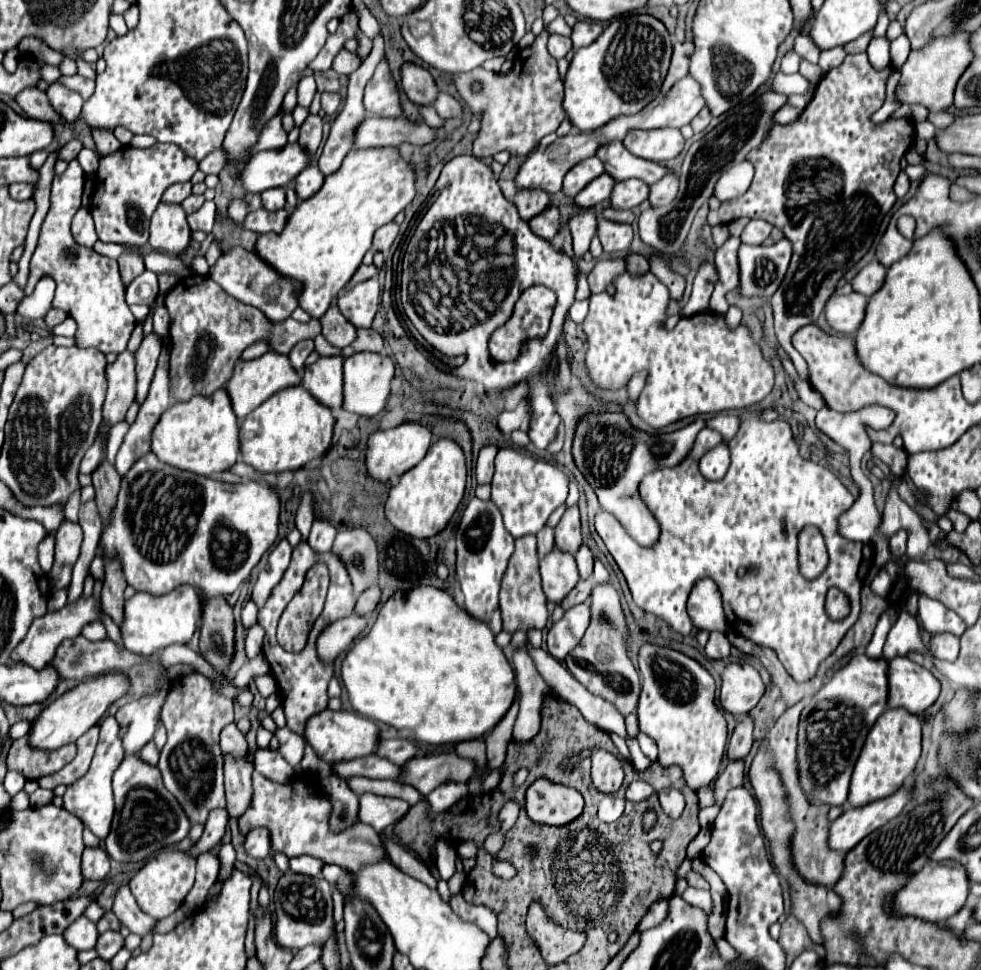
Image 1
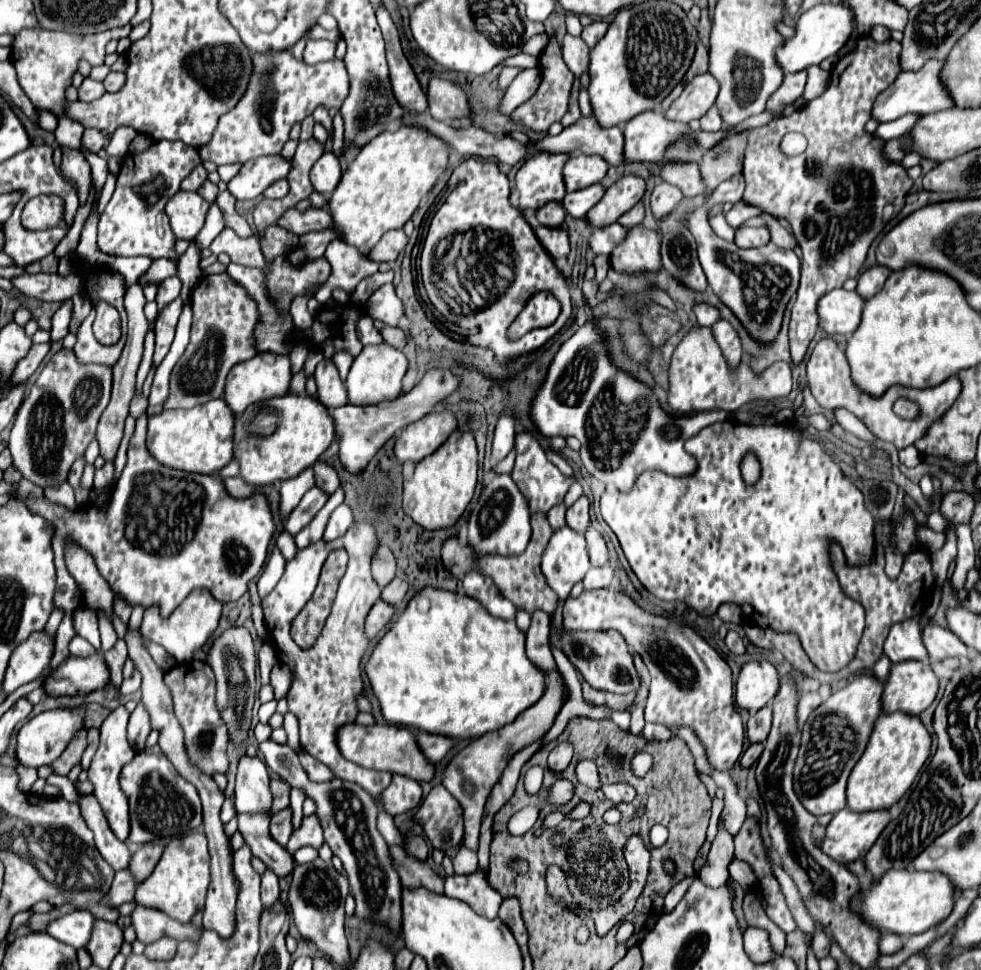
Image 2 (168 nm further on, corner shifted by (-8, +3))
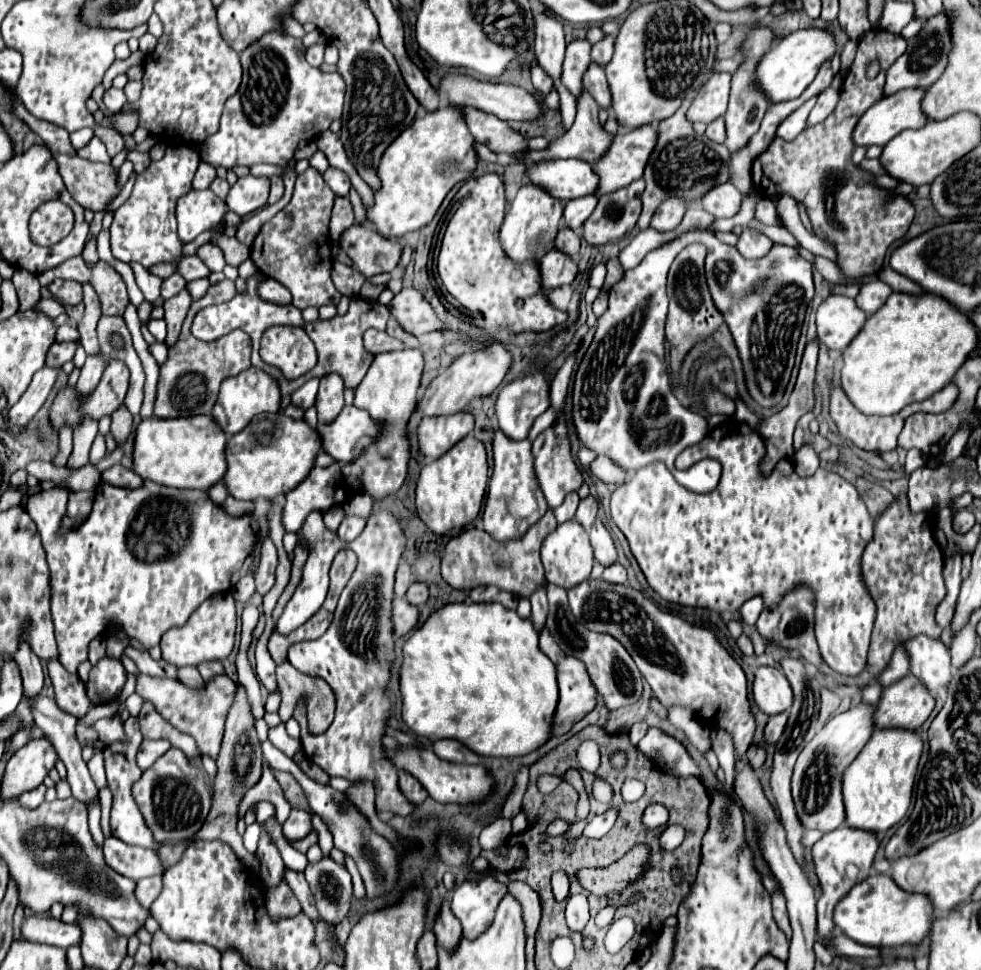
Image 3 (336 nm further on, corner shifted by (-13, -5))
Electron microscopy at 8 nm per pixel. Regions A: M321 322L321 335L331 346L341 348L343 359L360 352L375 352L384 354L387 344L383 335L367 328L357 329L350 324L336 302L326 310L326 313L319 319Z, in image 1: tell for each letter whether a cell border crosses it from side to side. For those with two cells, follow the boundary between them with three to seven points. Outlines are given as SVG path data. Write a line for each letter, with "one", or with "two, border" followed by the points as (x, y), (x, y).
A: two, border (356, 328), (356, 337), (353, 342), (341, 348)

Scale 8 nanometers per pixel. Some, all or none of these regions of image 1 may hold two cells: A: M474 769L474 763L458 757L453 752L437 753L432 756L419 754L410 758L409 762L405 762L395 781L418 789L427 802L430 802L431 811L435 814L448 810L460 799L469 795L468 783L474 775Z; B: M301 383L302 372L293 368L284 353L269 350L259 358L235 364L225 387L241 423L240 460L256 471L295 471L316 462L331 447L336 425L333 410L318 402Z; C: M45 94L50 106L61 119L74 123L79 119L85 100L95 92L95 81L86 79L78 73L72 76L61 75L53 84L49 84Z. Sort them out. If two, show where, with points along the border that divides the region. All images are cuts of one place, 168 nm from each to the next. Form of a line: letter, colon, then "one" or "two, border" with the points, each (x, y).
A: two, border (467, 783), (450, 779), (440, 783), (425, 797)
B: two, border (300, 385), (289, 385), (275, 391), (251, 410), (240, 422)
C: two, border (57, 81), (75, 91), (83, 101)

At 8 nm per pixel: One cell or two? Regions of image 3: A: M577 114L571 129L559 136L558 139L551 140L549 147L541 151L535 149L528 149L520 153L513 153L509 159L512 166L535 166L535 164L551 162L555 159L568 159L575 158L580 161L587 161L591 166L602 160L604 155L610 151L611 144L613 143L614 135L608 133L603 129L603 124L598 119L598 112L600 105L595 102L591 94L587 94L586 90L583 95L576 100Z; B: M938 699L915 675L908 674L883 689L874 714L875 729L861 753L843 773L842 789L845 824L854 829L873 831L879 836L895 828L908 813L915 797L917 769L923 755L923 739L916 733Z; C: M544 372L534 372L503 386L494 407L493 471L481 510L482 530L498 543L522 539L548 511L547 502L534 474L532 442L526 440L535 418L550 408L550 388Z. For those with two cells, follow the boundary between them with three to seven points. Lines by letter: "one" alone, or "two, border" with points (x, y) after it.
A: one
B: two, border (876, 728), (902, 727), (915, 731)
C: two, border (495, 425), (508, 438), (525, 440)

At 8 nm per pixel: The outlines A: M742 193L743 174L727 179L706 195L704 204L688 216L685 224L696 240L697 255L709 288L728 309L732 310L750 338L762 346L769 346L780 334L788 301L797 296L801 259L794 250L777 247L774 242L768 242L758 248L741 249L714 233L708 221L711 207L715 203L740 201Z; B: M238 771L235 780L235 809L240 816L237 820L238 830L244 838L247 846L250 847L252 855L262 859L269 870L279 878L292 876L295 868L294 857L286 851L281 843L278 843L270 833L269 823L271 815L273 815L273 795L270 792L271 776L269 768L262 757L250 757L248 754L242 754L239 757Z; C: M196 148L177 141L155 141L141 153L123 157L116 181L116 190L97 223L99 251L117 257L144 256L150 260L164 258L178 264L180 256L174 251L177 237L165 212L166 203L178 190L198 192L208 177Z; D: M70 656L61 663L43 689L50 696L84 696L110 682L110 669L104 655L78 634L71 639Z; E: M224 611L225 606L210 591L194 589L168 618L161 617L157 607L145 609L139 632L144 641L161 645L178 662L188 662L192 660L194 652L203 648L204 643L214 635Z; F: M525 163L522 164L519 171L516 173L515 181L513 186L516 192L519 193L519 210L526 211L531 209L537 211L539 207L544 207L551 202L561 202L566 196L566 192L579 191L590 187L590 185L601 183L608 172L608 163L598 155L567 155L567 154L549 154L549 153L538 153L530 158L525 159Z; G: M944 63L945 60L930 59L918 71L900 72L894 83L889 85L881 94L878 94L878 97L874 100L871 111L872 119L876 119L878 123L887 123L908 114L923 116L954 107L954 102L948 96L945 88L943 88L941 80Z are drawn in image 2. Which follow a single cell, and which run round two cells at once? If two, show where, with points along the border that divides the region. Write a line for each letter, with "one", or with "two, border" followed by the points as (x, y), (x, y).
A: one
B: two, border (240, 816), (247, 813), (270, 816)
C: two, border (201, 164), (198, 164), (181, 181), (181, 189)
D: two, border (97, 651), (88, 656), (70, 656)
E: one
F: two, border (571, 156), (564, 163), (561, 170), (563, 183), (567, 191)
G: one

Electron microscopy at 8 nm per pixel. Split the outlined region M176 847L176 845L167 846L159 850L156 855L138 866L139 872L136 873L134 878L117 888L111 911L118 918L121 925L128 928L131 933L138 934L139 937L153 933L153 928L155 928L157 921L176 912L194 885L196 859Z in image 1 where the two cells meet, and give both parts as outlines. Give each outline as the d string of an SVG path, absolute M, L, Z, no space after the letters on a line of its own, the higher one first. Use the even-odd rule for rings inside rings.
M176 845L167 846L159 850L156 855L140 864L139 872L129 882L126 882L140 910L155 918L156 921L176 912L195 882L195 857L187 855L176 847Z
M126 883L117 888L111 911L121 925L128 928L131 933L138 934L139 937L153 933L153 928L157 924L155 918L140 910Z

